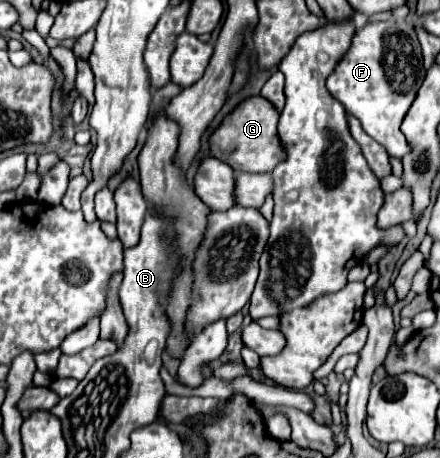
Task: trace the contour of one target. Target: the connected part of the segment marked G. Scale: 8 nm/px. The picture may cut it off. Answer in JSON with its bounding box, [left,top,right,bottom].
[210,97,282,173]

